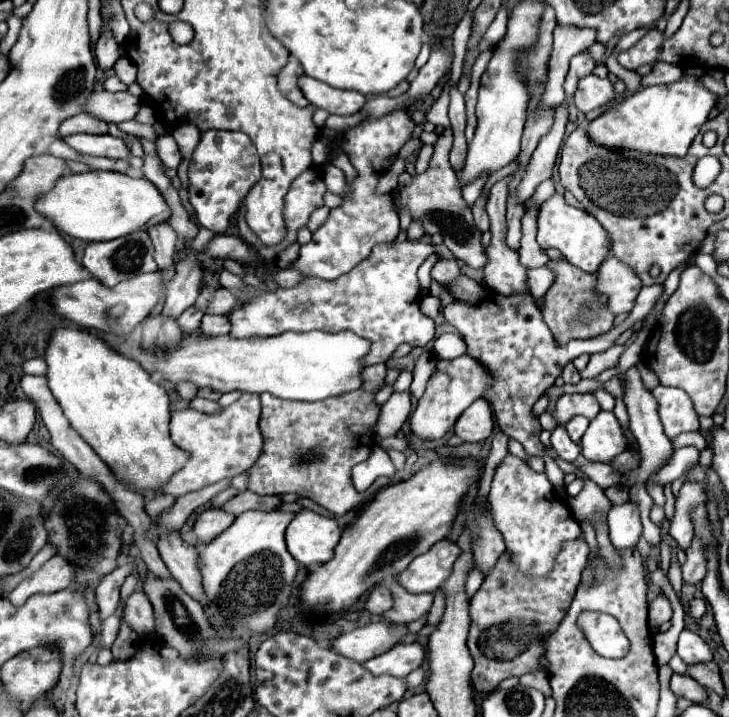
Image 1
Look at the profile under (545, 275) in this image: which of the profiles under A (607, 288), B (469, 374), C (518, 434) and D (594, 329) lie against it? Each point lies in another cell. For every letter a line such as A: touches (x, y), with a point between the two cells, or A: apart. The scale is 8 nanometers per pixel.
A: apart
B: apart
C: touches (534, 300)
D: touches (550, 285)

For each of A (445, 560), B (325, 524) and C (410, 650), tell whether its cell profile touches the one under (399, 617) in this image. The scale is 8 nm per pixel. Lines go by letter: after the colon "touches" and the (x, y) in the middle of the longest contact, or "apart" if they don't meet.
A: touches (408, 591)
B: apart
C: apart

